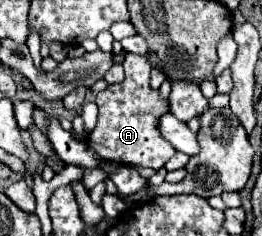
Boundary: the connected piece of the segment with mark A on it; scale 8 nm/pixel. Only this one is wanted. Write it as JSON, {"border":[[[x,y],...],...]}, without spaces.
{"border":[[[127,54],[123,68],[125,68],[125,80],[121,84],[111,84],[97,94],[95,104],[99,106],[99,120],[95,130],[87,136],[87,144],[105,162],[137,164],[143,168],[159,170],[177,152],[159,134],[157,128],[159,118],[169,112],[169,100],[165,100],[159,94],[159,90],[153,90],[149,86],[151,64],[145,56]]]}

